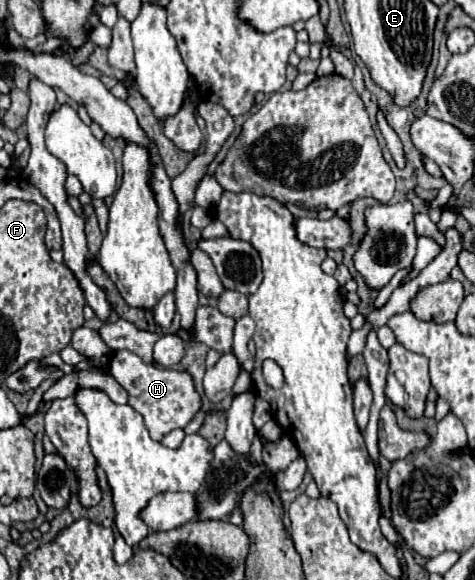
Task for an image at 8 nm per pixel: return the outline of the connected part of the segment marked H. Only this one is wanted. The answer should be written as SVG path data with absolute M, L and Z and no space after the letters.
M114 351L108 361L108 373L126 389L128 405L142 415L144 425L154 441L162 441L162 437L172 429L184 429L200 411L200 395L196 393L188 373L146 365L138 355L130 351Z

